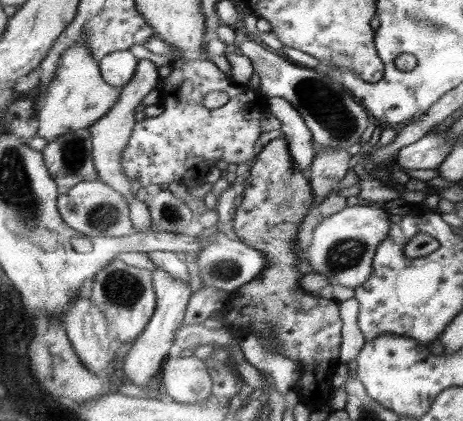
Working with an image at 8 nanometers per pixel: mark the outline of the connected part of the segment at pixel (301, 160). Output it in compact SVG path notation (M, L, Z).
M279 97L265 99L265 110L274 114L281 122L281 130L284 132L293 166L307 172L316 151L310 129L290 102Z

